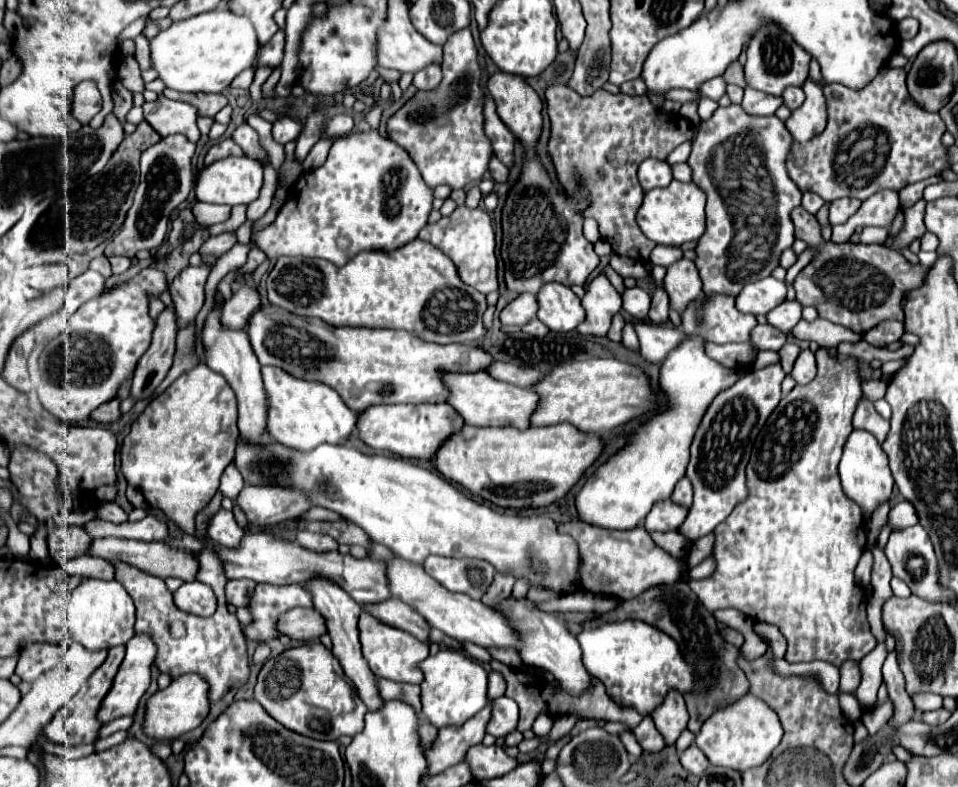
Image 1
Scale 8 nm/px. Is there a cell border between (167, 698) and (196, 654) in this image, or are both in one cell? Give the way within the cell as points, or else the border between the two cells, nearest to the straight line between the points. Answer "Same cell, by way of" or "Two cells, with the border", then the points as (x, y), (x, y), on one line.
Two cells, with the border (173, 680), (177, 679), (178, 677), (181, 677), (182, 675), (198, 674), (199, 678), (202, 678), (207, 683), (207, 698), (211, 701)

